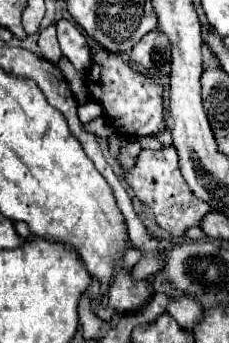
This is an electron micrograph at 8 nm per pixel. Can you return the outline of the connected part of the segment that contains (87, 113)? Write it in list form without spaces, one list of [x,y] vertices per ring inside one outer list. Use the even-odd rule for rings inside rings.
[[[90,100],[88,104],[84,104],[84,106],[78,108],[78,116],[80,116],[82,122],[90,122],[92,118],[96,118],[100,114],[102,114],[102,106],[96,100]]]

